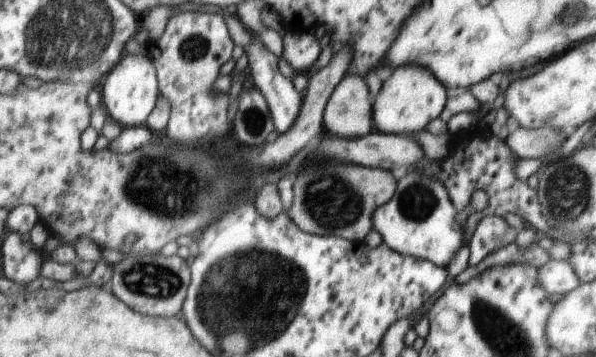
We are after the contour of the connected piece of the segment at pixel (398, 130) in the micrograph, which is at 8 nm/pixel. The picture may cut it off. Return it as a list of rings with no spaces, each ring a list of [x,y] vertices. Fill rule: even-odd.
[[[410,63],[398,65],[398,67],[394,68],[391,75],[381,83],[380,91],[378,91],[378,95],[374,100],[374,125],[378,127],[378,133],[410,136],[424,130],[424,125],[441,115],[440,111],[445,107],[444,97],[446,97],[446,91],[440,85],[442,83],[430,73],[430,69],[424,69],[422,65]]]

